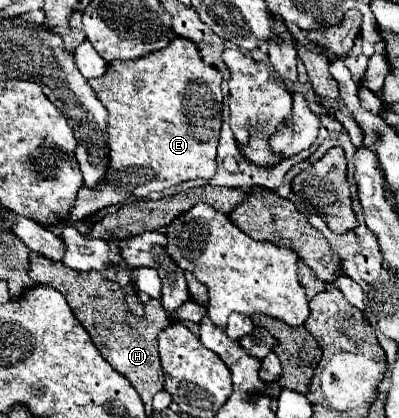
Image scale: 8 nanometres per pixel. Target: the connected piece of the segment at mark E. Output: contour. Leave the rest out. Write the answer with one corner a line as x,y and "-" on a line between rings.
176,37
168,47
148,53
132,61
112,61
108,69
98,79
88,79
90,87
98,99
108,109
108,129
110,129
110,171
106,181
96,189
82,187
76,197
76,207
70,211
64,223
88,217
104,207
116,205
128,197
146,197
152,191
164,191
188,179
210,179
216,173
216,147
222,127
222,73
202,61
198,47

